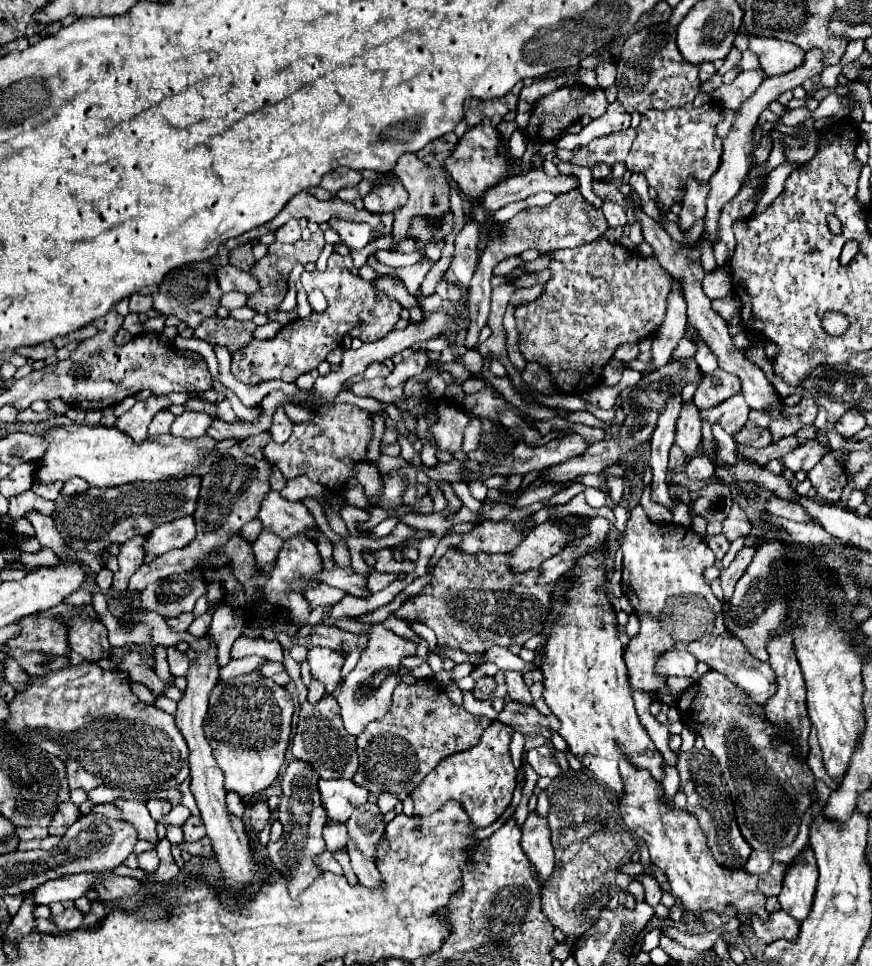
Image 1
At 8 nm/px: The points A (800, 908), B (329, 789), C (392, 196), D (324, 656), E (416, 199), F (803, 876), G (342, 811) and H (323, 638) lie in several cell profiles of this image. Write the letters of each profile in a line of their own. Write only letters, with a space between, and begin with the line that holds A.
A F
B G
C
D
E
H

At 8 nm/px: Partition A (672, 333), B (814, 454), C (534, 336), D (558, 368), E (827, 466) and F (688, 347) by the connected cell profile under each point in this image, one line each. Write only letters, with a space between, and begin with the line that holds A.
A
B
C D
E
F

